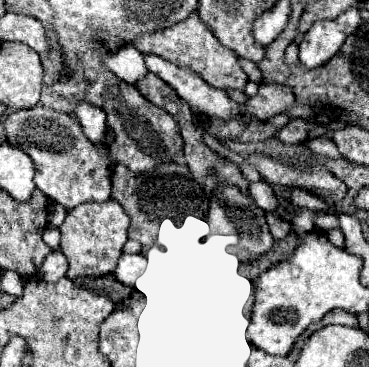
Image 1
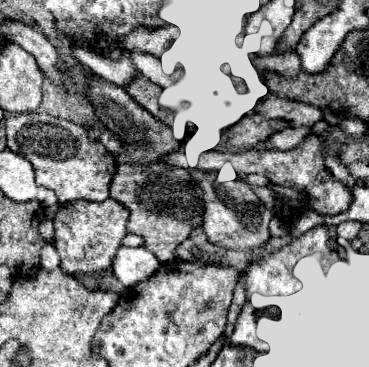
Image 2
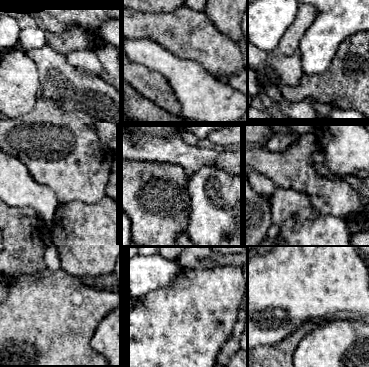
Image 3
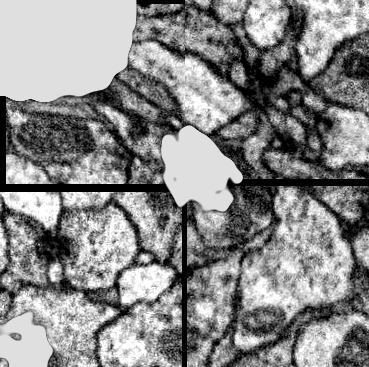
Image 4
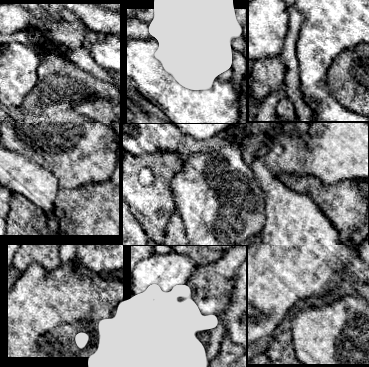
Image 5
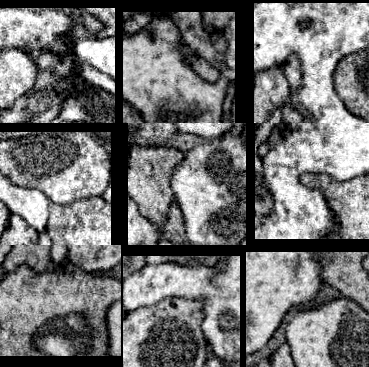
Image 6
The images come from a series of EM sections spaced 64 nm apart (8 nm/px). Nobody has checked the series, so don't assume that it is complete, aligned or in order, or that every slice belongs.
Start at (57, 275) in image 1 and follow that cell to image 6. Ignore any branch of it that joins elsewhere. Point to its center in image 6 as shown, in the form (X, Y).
(59, 249)

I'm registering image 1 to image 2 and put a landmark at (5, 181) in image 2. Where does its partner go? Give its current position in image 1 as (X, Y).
(8, 182)

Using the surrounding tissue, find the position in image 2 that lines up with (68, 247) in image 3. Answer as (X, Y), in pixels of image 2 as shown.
(66, 243)

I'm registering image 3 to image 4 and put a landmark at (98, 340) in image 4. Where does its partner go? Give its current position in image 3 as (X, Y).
(99, 328)

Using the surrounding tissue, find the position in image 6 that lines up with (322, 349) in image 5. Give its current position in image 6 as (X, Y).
(319, 359)

